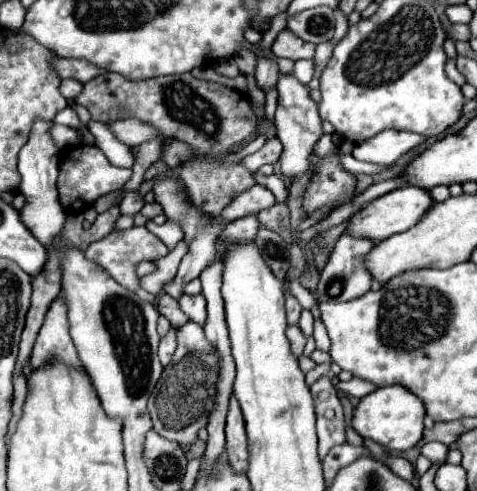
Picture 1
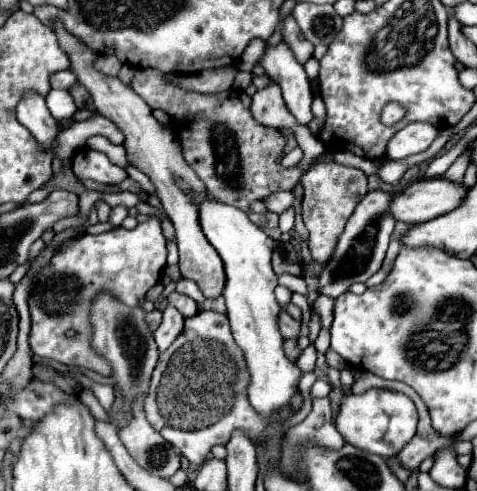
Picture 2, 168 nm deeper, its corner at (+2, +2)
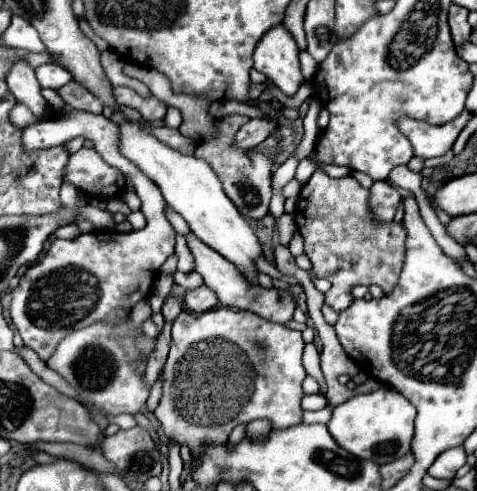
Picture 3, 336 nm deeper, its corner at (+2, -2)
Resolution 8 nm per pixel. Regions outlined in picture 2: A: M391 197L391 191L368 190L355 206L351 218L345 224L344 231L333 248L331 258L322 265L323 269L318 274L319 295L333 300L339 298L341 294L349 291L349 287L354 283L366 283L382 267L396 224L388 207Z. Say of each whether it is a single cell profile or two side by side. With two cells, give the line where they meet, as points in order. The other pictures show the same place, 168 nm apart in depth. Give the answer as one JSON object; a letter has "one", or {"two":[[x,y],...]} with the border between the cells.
{"A":"one"}

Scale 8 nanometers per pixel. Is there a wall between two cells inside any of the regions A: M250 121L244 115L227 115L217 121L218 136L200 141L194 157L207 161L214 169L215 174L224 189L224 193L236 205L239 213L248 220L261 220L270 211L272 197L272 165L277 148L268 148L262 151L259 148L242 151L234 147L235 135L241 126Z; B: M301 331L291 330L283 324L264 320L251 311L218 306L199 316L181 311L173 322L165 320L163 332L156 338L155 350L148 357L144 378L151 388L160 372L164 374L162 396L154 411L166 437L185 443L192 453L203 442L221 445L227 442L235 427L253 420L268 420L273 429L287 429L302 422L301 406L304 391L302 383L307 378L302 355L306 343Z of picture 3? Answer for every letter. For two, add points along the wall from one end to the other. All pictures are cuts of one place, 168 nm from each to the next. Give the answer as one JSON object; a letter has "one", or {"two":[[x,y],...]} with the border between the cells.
{"A":"one","B":{"two":[[172,322],[169,350],[162,366],[162,371]]}}

